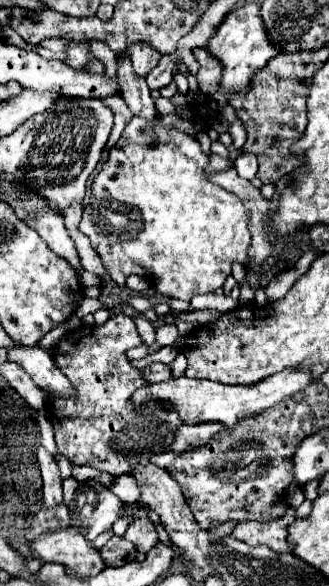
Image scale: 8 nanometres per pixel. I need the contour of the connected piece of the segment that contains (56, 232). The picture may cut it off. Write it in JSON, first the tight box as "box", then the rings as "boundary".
{"box":[28,211,82,271],"boundary":[[[40,211],[34,213],[28,221],[28,225],[32,229],[38,231],[38,235],[48,243],[48,247],[60,255],[62,259],[68,259],[68,263],[72,263],[72,267],[76,267],[76,271],[82,271],[80,265],[80,257],[76,251],[74,241],[70,239],[64,221],[62,221],[62,213],[54,213],[54,211]]]}

